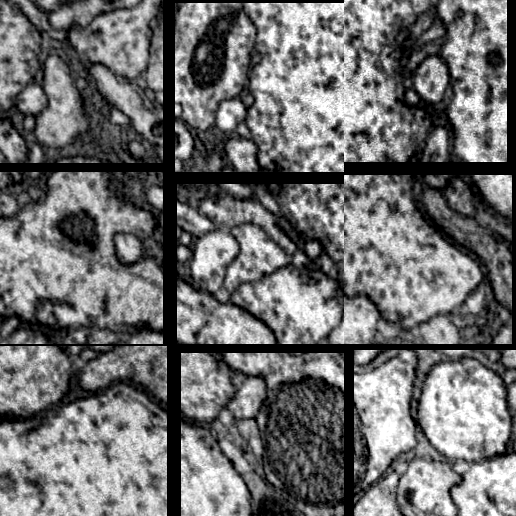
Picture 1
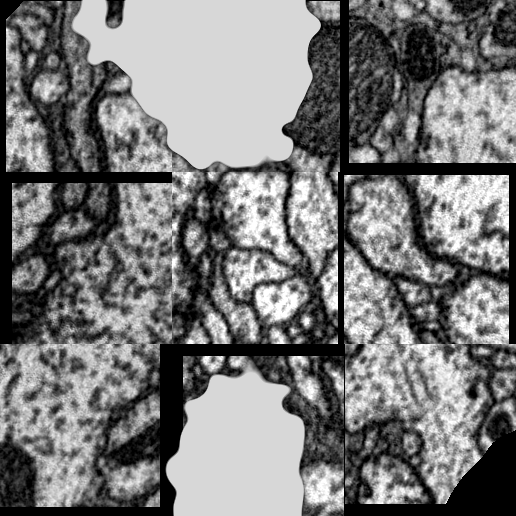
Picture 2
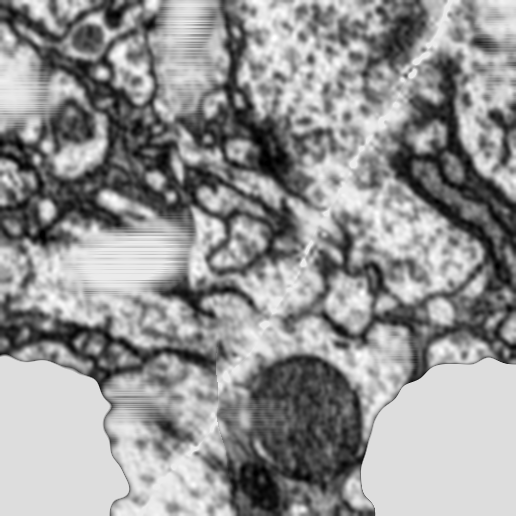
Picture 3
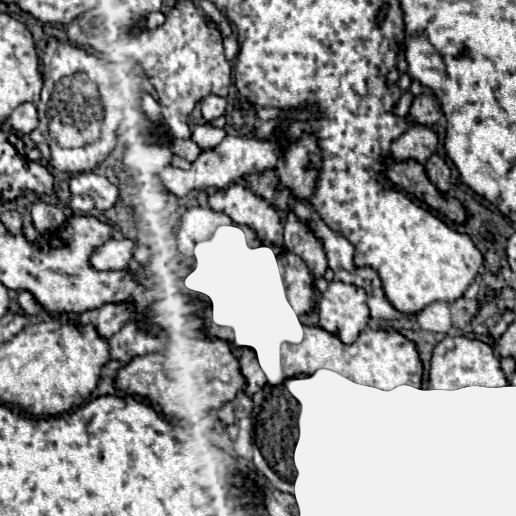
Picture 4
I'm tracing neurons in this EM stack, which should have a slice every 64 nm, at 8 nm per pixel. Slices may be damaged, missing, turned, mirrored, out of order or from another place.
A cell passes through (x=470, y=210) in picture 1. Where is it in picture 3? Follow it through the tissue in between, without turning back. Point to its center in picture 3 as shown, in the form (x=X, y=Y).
(x=454, y=170)

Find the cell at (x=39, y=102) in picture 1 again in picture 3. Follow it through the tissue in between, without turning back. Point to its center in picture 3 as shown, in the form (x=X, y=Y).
(x=30, y=131)

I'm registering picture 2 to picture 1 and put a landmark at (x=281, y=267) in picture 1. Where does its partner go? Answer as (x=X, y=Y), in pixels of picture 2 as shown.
(x=235, y=246)

